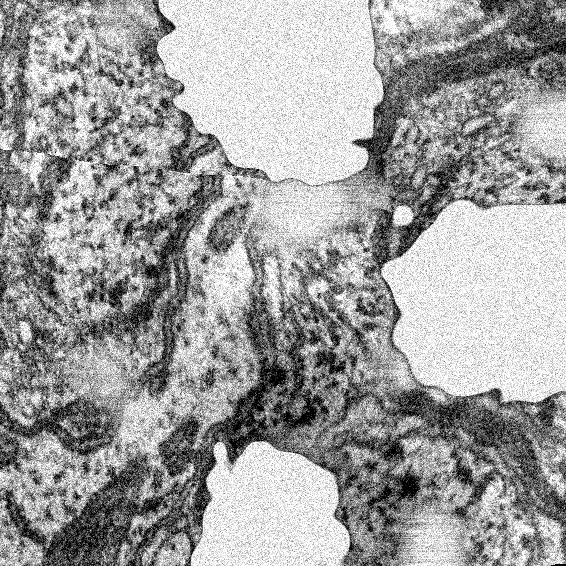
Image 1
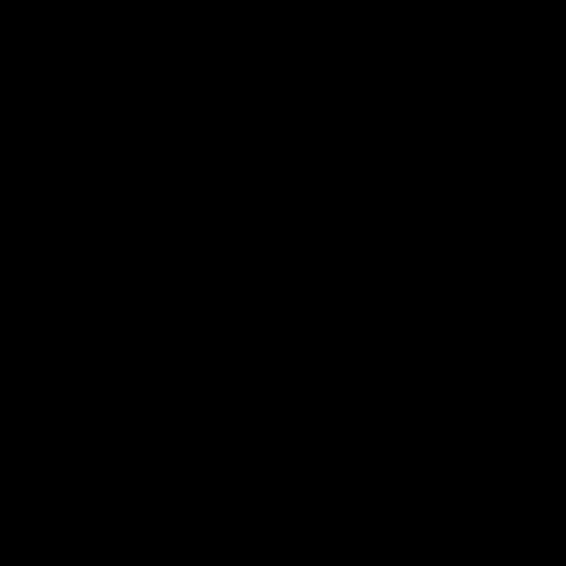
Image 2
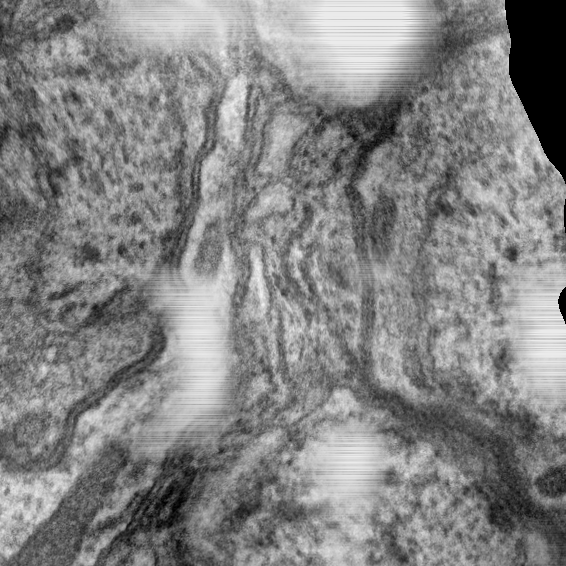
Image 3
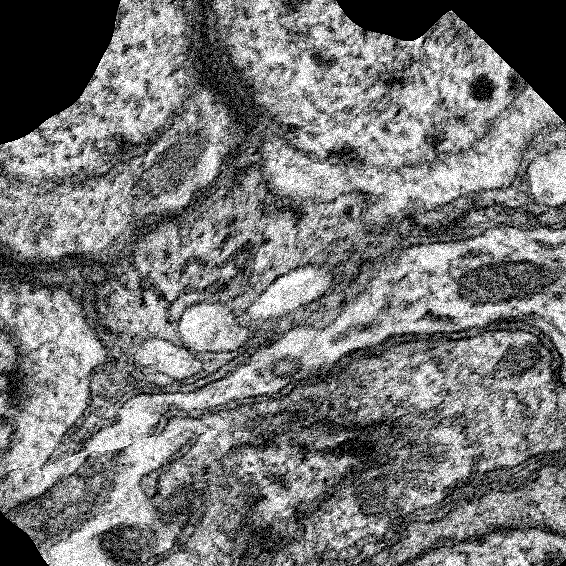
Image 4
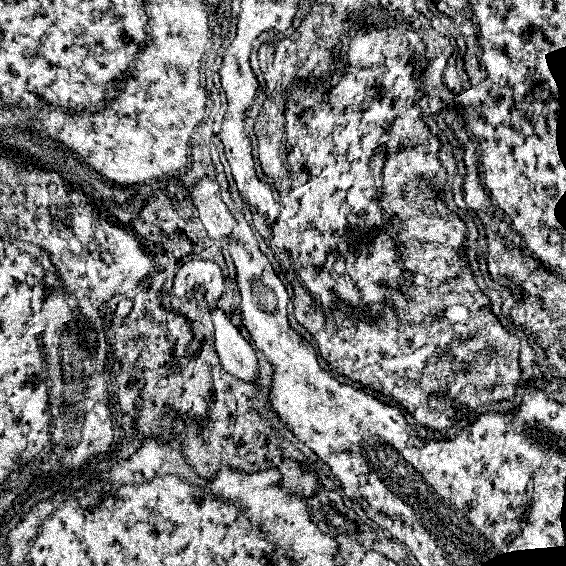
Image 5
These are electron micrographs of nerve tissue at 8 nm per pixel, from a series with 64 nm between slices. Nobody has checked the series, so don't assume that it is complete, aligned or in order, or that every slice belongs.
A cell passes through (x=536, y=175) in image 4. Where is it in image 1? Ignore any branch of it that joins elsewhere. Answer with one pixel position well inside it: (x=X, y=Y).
(x=171, y=559)

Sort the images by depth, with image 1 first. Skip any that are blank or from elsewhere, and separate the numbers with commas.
1, 3, 5, 4

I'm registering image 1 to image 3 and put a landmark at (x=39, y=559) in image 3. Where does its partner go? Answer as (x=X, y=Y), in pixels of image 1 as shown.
(x=95, y=527)

